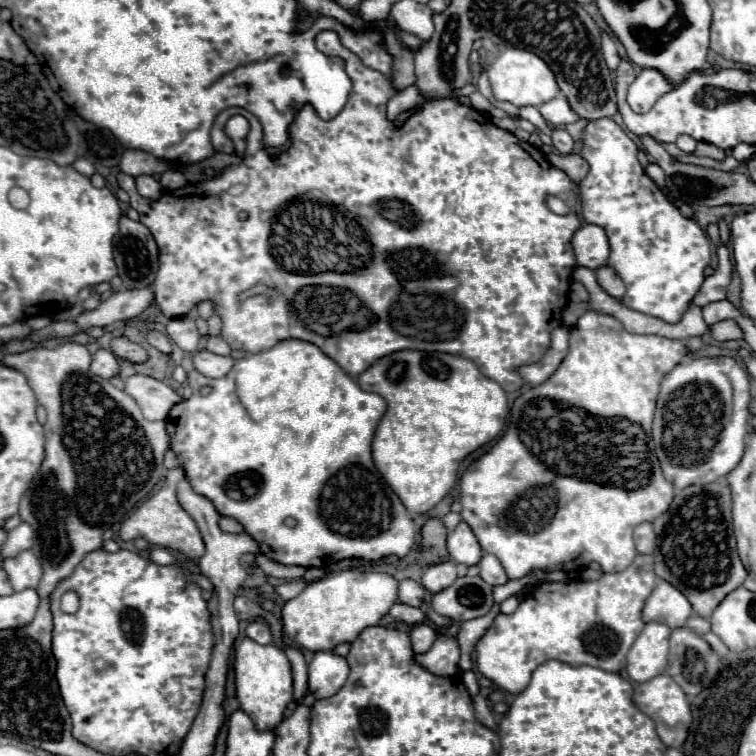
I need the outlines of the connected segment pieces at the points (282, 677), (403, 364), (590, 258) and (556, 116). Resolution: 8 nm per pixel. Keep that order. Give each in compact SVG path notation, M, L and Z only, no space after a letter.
M243 639L235 649L235 695L241 709L251 717L257 731L271 731L283 719L285 707L293 701L291 663L277 645L259 645Z
M399 351L381 357L357 377L357 383L365 391L373 391L387 401L387 411L381 417L373 437L373 461L387 485L397 493L409 513L423 515L433 509L455 485L457 469L461 461L481 445L501 435L509 413L505 391L479 373L477 365L469 359L449 353L425 353L425 351Z
M591 223L581 225L575 231L571 245L573 245L575 257L577 257L577 265L595 271L607 263L609 241L607 241L603 227L591 225Z
M559 95L559 97L555 97L555 99L551 99L551 101L547 101L547 103L543 103L541 107L539 107L539 111L541 111L541 115L543 115L543 119L545 121L549 121L551 125L567 125L567 123L575 123L579 117L571 111L571 107L569 107L569 103L567 103L567 99L563 97L563 95Z

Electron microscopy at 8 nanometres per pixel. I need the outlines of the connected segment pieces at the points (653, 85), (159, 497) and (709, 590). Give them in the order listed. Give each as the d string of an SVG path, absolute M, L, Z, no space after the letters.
M641 69L637 79L627 91L627 103L635 113L649 111L663 93L671 91L671 83L657 69Z
M169 477L169 483L165 483L165 487L161 491L157 491L151 499L147 499L121 527L119 537L121 541L135 541L139 537L147 539L151 545L159 545L159 547L167 547L173 551L183 553L185 557L197 561L203 553L205 553L205 545L201 539L201 533L195 525L195 521L191 519L189 513L183 511L183 507L179 505L177 497L175 497L175 485L177 481Z
M727 481L681 489L671 507L653 521L653 529L657 535L655 573L675 585L691 601L697 615L709 617L723 597L745 581L747 571L737 553Z

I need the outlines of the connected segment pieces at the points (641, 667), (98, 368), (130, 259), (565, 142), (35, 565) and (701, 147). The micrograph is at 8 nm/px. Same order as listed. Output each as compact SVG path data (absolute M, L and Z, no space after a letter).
M657 621L647 623L627 653L627 675L635 683L649 681L667 669L671 629Z
M99 349L99 351L93 355L91 373L95 373L97 377L103 377L103 379L107 379L107 381L113 379L113 377L119 377L119 373L121 373L119 359L117 359L111 351Z
M129 217L119 219L119 233L115 235L115 265L125 289L151 287L157 273L157 245L151 237L151 267L149 267L149 229L131 221Z
M557 129L551 133L551 139L553 139L553 147L561 153L561 155L569 155L573 151L573 137L565 131L565 129Z
M33 551L21 553L19 557L3 559L3 569L15 591L23 591L29 587L35 589L43 575L43 567L39 565L39 559L35 557Z
M699 141L697 143L697 149L695 149L695 155L705 155L705 157L713 157L713 159L725 159L725 151L711 145L711 143L705 143L705 141Z

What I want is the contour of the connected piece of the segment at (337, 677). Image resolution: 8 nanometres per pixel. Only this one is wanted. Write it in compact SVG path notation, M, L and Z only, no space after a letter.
M319 651L309 663L309 691L315 699L331 697L345 685L347 675L349 665L343 657L331 651Z

